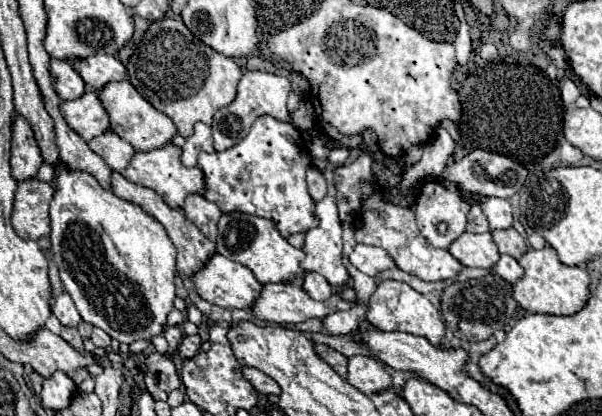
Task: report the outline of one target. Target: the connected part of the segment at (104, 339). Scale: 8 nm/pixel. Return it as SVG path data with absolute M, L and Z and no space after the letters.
M93 327L93 333L91 333L91 341L95 343L95 347L109 347L109 343L111 343L111 337L103 331L103 329L99 329L99 327Z

